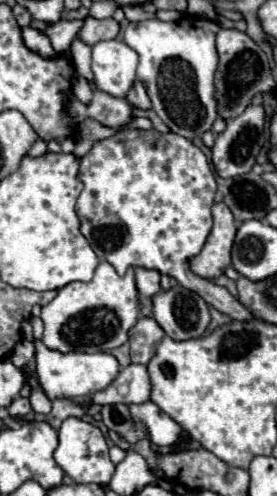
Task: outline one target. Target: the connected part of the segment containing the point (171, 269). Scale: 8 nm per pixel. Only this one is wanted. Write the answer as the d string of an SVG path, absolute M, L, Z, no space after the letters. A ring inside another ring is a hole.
M121 129L107 139L95 141L91 151L81 159L77 177L83 183L83 191L77 201L81 233L89 241L95 255L111 263L119 275L123 275L127 267L155 269L161 275L175 277L179 285L195 291L211 307L229 315L233 321L255 319L255 315L225 287L219 287L211 283L209 279L199 277L189 269L191 259L201 251L211 231L211 225L213 225L211 207L213 207L213 199L217 191L217 183L209 167L209 161L193 141L179 137L177 133L159 133L155 129L147 129L147 131Z

